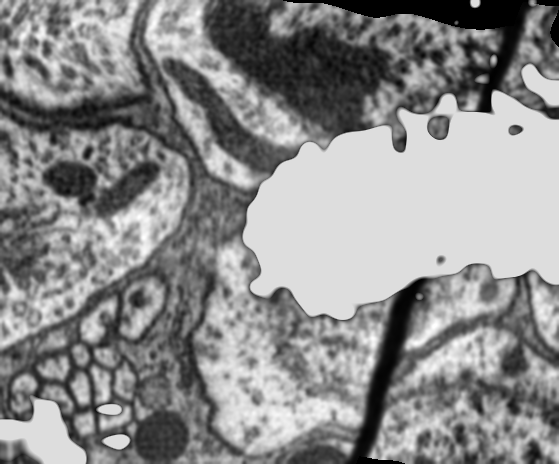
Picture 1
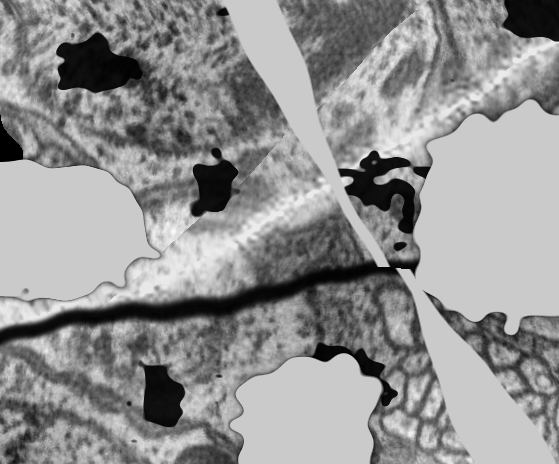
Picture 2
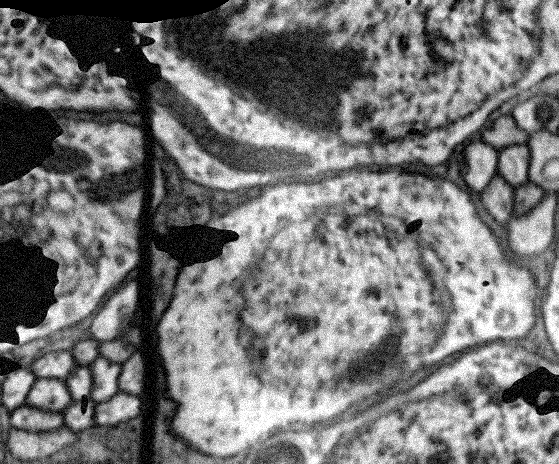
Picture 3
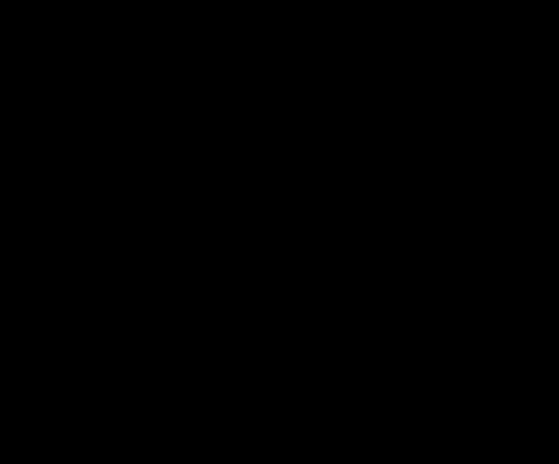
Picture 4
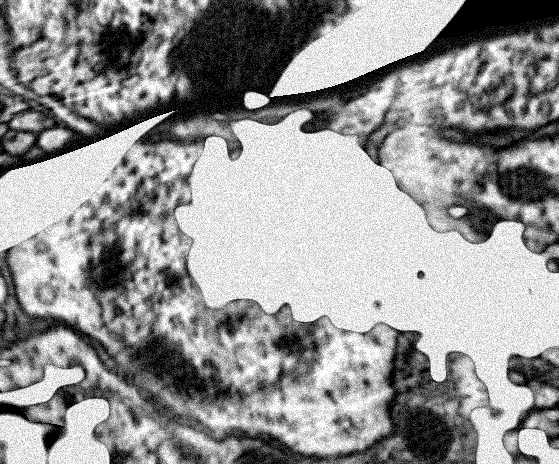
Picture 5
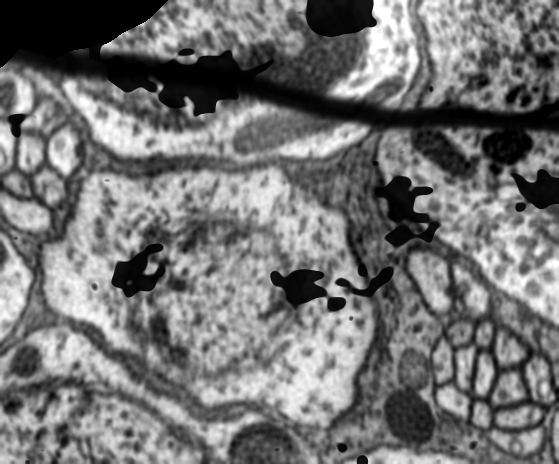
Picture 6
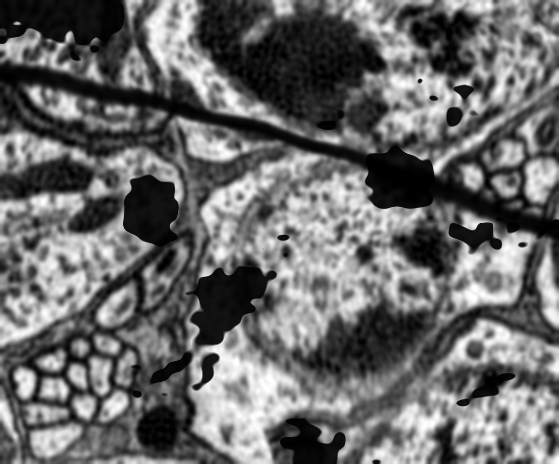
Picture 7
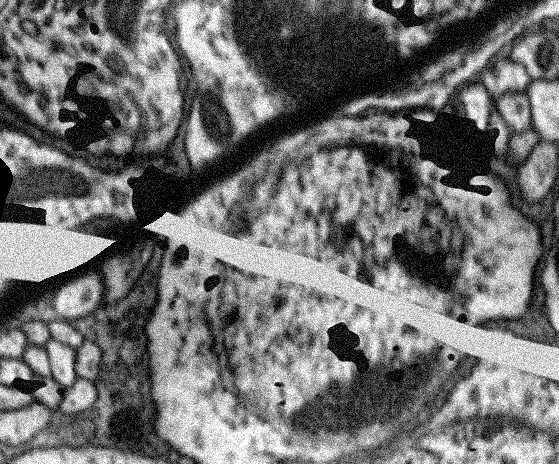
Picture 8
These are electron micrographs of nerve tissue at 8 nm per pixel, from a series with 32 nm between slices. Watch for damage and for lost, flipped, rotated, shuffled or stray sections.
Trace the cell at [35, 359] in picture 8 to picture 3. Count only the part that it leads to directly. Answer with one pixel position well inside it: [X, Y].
[80, 381]

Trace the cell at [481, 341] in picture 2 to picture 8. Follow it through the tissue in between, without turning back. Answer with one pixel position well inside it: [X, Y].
[37, 333]

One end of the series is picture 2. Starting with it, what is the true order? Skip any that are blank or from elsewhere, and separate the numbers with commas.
2, 6, 1, 3, 5, 7, 8

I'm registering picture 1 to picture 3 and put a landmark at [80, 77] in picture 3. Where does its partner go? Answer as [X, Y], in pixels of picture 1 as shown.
[68, 73]

